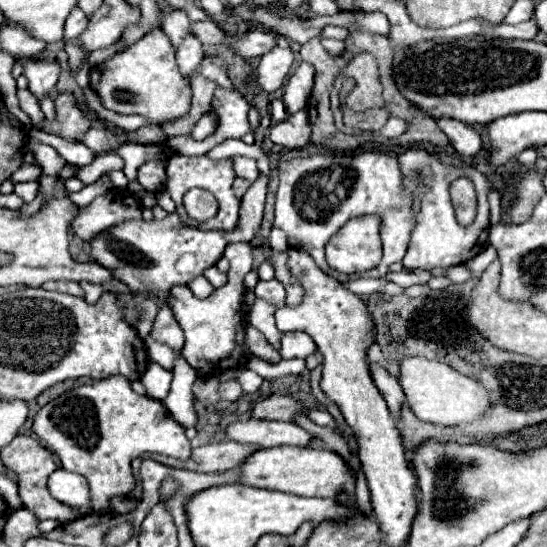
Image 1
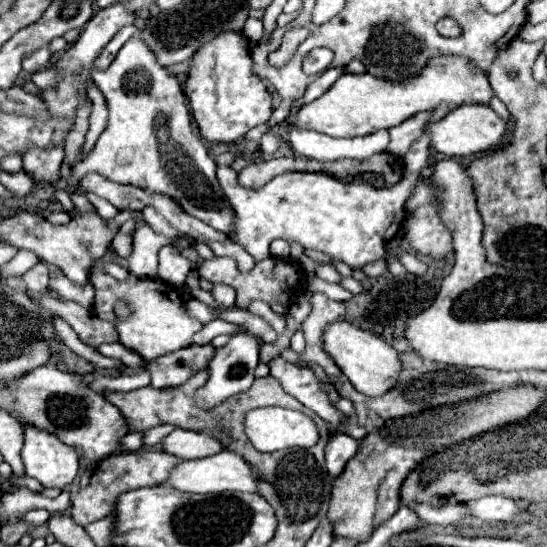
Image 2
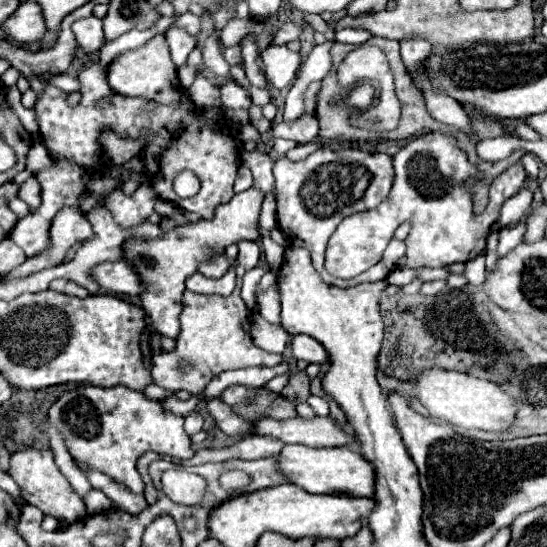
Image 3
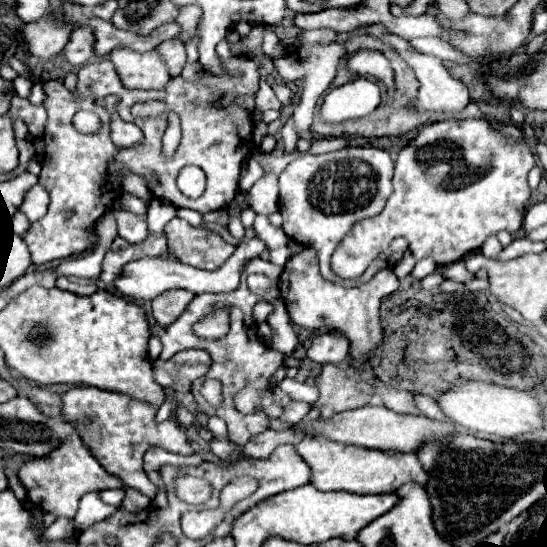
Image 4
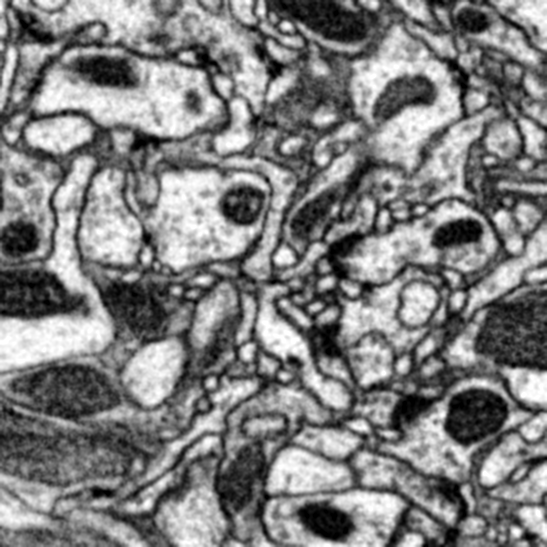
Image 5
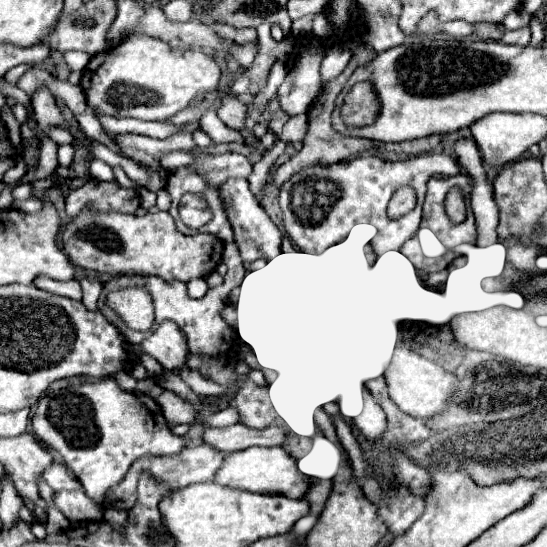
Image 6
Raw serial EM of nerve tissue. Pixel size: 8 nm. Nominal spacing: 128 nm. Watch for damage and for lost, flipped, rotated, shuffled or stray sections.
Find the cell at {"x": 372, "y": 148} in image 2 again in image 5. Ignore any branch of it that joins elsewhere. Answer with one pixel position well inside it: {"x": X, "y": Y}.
{"x": 237, "y": 136}

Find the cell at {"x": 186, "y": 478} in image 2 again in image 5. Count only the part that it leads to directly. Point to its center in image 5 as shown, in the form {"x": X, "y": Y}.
{"x": 293, "y": 470}

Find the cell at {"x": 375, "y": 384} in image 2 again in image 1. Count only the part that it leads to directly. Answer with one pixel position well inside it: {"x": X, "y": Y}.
{"x": 436, "y": 393}

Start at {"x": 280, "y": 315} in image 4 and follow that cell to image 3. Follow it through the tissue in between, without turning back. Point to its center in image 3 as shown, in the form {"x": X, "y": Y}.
{"x": 269, "y": 303}

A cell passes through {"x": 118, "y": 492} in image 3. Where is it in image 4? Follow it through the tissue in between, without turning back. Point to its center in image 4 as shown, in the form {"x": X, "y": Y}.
{"x": 55, "y": 484}

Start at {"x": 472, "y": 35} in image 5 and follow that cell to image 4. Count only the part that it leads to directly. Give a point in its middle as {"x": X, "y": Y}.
{"x": 143, "y": 11}

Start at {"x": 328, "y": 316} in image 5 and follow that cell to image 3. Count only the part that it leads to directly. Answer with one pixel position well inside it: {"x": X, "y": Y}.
{"x": 348, "y": 321}

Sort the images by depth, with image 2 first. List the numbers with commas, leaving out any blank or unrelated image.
2, 5, 6, 1, 3, 4

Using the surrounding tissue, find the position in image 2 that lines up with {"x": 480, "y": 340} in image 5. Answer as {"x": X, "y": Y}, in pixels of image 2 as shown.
{"x": 66, "y": 340}

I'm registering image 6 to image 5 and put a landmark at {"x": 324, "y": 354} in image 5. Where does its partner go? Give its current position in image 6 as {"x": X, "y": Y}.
{"x": 222, "y": 354}

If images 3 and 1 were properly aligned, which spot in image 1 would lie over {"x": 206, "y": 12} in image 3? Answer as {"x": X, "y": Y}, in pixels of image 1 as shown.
{"x": 206, "y": 12}

